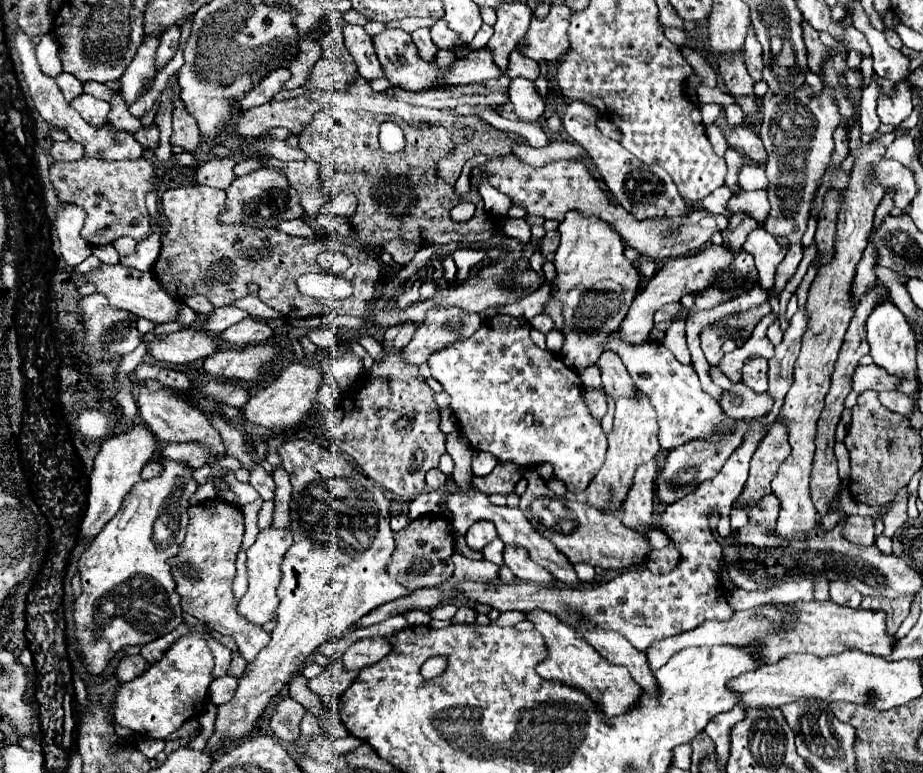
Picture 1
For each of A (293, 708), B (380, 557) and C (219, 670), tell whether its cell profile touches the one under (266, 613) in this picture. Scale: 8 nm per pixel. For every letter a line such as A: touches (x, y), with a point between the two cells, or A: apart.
A: apart
B: touches (281, 572)
C: apart

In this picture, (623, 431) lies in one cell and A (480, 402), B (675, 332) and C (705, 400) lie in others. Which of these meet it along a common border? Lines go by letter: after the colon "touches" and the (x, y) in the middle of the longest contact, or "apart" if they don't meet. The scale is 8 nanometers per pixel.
A: touches (597, 471)
B: apart
C: touches (656, 415)

